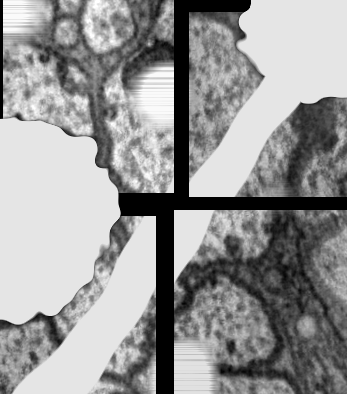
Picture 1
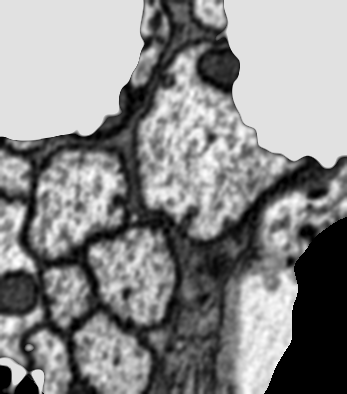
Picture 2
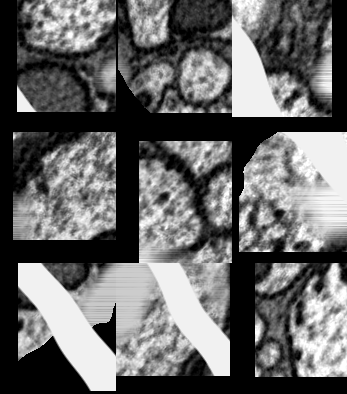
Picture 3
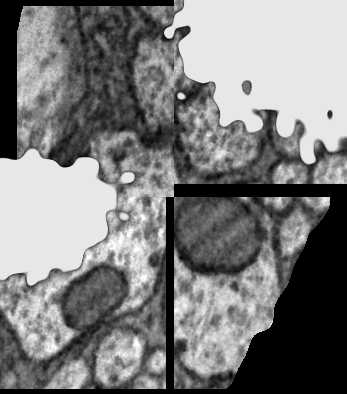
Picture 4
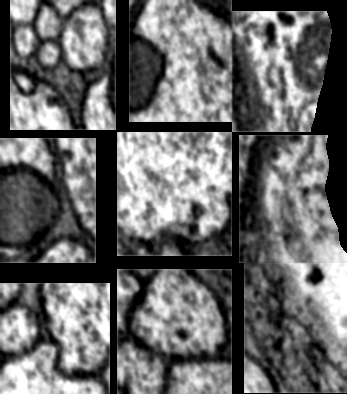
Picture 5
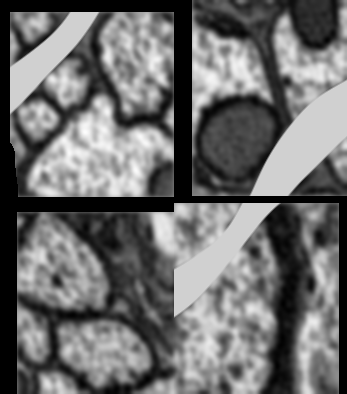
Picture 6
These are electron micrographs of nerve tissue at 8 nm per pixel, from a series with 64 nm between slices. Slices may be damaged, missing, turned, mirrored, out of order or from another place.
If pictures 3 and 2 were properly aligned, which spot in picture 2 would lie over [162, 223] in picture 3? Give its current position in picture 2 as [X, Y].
[120, 262]

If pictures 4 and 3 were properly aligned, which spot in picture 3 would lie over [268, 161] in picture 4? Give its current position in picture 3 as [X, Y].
[106, 56]

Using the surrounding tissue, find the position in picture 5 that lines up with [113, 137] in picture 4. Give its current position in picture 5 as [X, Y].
[210, 229]

